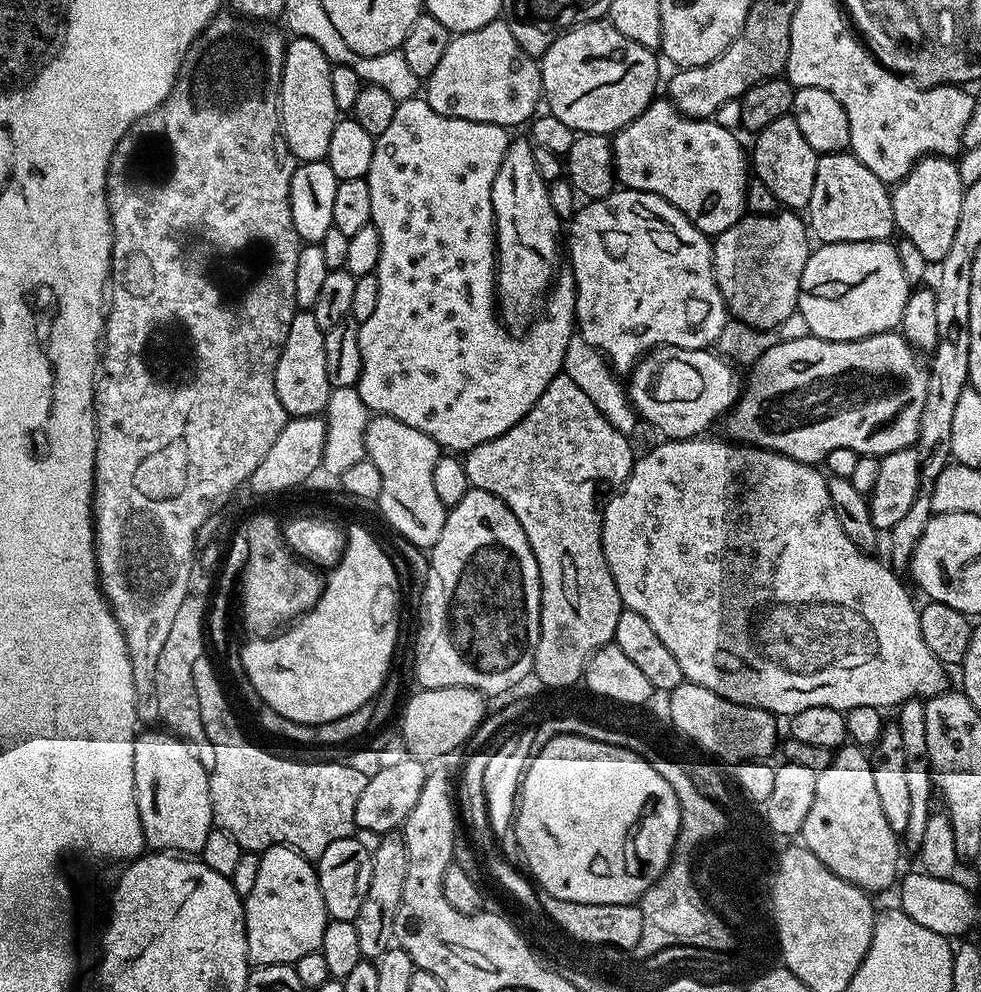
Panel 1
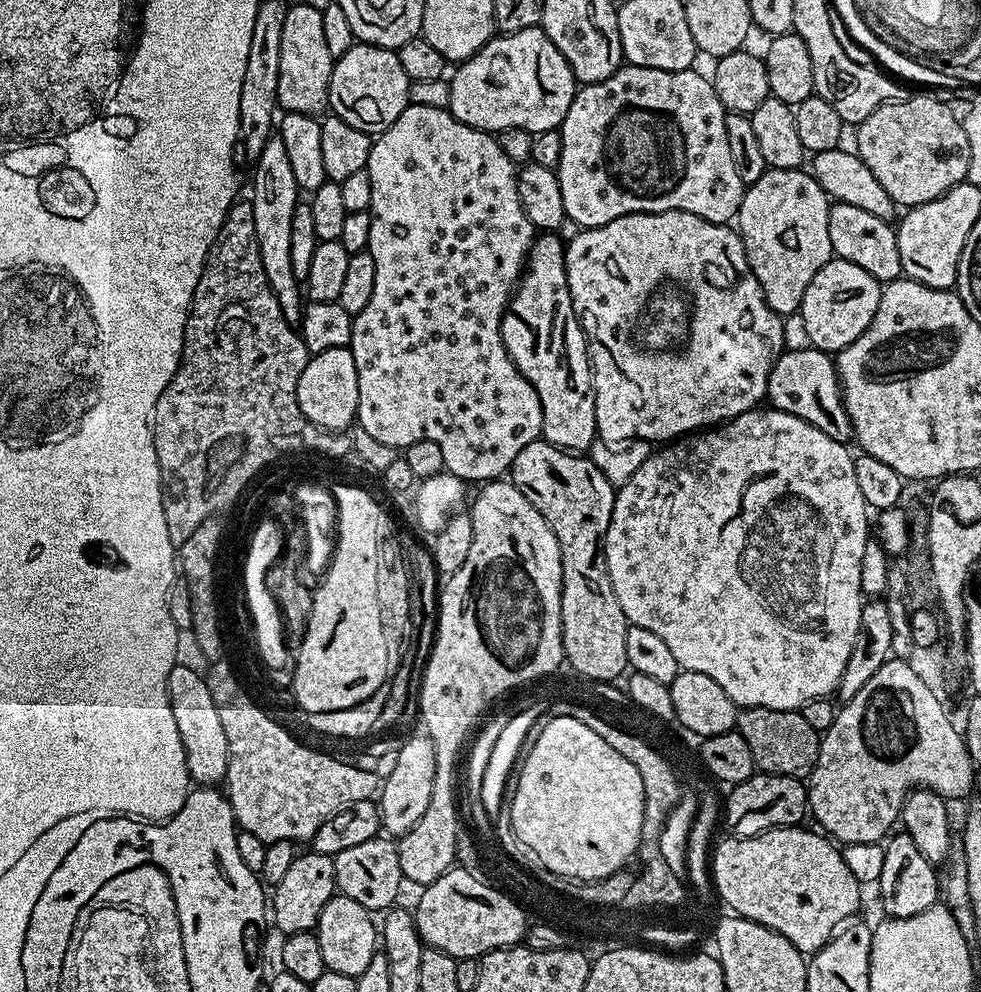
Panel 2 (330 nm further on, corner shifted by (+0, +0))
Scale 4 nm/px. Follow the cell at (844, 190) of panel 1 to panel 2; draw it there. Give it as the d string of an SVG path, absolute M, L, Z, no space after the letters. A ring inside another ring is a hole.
M836 196L827 201L824 213L827 216L829 249L836 256L850 258L858 266L866 266L879 280L898 280L902 276L902 258L898 258L898 242L895 227L887 220L874 218L866 206L858 206L845 196Z

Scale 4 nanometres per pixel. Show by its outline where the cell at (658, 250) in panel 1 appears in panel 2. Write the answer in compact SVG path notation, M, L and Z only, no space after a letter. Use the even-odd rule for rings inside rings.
M631 208L622 214L618 214L614 218L610 218L601 224L589 224L583 229L577 240L573 239L570 244L570 282L572 283L572 293L574 294L574 306L580 315L580 321L584 327L584 333L588 339L588 353L592 359L592 380L596 384L596 414L598 424L603 431L611 434L613 437L621 438L627 436L641 436L650 442L659 441L666 436L672 436L675 432L682 432L685 428L692 428L696 424L704 424L708 420L714 420L719 416L726 416L731 412L737 412L740 408L745 407L749 403L748 400L757 395L758 389L762 384L762 373L765 371L766 365L776 356L778 352L778 324L771 313L768 312L767 306L763 304L763 298L754 286L754 282L750 278L750 274L746 270L746 262L744 261L743 250L740 248L740 239L736 236L735 231L728 224L716 224L712 220L702 218L698 214L694 214L690 210L682 210L675 208L674 210L658 210L657 208Z

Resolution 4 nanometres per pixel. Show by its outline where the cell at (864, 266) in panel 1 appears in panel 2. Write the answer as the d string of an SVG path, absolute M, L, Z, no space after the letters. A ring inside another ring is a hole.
M845 256L829 258L822 270L810 278L810 286L806 286L806 294L802 294L800 303L798 315L810 333L811 347L831 350L850 342L850 338L874 318L874 310L878 310L878 302L882 302L884 286L885 281L866 270L866 266L858 266L858 262L850 262Z

